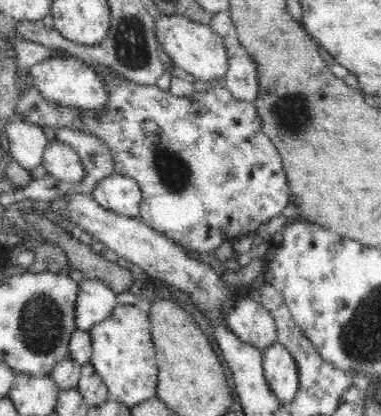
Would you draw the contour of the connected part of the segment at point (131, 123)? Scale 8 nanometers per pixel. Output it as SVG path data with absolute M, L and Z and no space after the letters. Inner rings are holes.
M97 69L96 75L106 86L108 94L108 105L104 117L95 117L95 115L91 117L87 111L79 111L79 109L73 107L69 109L51 103L51 101L39 94L39 90L35 88L35 83L32 81L30 71L27 71L26 74L27 87L25 89L18 89L16 114L20 114L23 121L39 125L40 127L49 126L49 128L56 129L69 128L78 132L93 135L93 137L97 137L103 145L108 146L108 149L113 153L114 169L116 172L120 172L121 175L136 180L136 183L140 186L140 189L142 190L142 199L140 202L139 217L146 225L149 225L149 228L165 235L170 240L179 242L181 245L185 244L185 246L191 250L213 253L216 248L219 248L219 246L223 244L223 242L229 241L229 236L238 240L240 237L246 236L250 232L257 232L257 229L261 224L265 224L271 220L271 218L278 216L290 203L291 192L288 192L288 180L282 165L281 155L279 154L277 147L271 142L271 139L263 133L260 116L258 115L257 108L255 108L255 105L252 102L237 100L232 96L229 90L227 90L227 87L219 84L213 85L213 87L207 91L198 92L196 95L176 96L170 93L170 91L163 91L156 84L137 84L125 77L117 75L117 73L114 75L111 75L111 73L105 75L105 73L101 73L101 71Z

